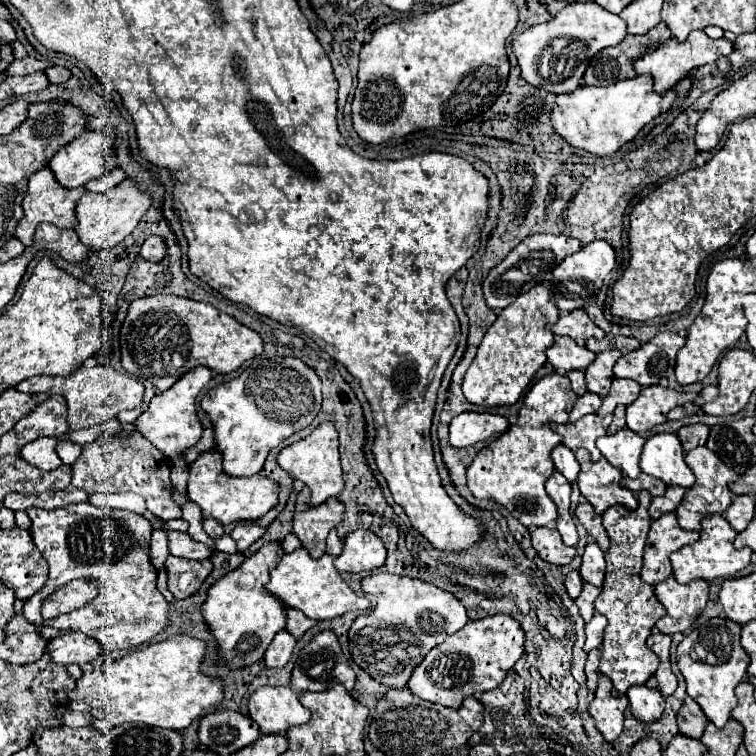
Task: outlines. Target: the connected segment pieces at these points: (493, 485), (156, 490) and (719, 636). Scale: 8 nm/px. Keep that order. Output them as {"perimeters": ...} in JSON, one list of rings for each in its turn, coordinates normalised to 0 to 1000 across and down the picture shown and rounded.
{"perimeters":[[[[724,495],[697,519],[692,540],[687,542],[684,561],[665,577],[652,582],[636,595],[618,619],[618,643],[628,659],[652,659],[671,669],[676,680],[697,698],[731,696],[737,685],[734,664],[726,661],[721,635],[734,624],[729,595],[742,587],[742,577],[729,569],[726,558],[750,558],[753,545],[761,537],[763,521],[755,516],[755,505],[742,495]]],[[[157,571],[128,579],[120,587],[110,590],[107,603],[94,616],[97,632],[94,640],[118,653],[126,651],[179,651],[187,653],[194,664],[194,675],[213,685],[239,685],[237,667],[226,659],[226,635],[224,635],[224,611],[194,579],[184,571]]],[[[940,817],[933,825],[919,828],[896,854],[896,881],[909,902],[909,918],[930,937],[933,947],[948,960],[956,963],[967,950],[967,939],[975,931],[972,907],[985,899],[991,868],[983,862],[978,849],[980,825],[972,825],[962,817]]]]}

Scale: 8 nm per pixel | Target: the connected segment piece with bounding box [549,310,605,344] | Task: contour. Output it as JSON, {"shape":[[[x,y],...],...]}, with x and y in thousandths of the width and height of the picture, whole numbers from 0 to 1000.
{"shape":[[[763,410],[763,413],[753,413],[742,418],[734,429],[726,431],[726,437],[734,444],[755,444],[763,455],[774,455],[774,450],[782,444],[787,447],[800,444],[800,439],[784,429],[784,423],[776,418],[774,410]]]}

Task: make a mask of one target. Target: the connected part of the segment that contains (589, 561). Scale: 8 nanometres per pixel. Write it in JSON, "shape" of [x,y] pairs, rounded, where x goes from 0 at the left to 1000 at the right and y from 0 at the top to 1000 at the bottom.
{"shape":[[[787,717],[776,720],[776,725],[771,730],[771,746],[766,751],[766,759],[771,762],[774,770],[779,770],[784,775],[798,772],[800,741],[798,741],[798,728],[792,725],[792,720],[787,720]]]}

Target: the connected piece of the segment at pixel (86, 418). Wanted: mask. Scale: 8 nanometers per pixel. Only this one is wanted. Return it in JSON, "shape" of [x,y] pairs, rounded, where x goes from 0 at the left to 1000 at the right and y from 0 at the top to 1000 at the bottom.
{"shape":[[[107,484],[104,489],[99,489],[94,497],[89,500],[78,500],[78,497],[67,497],[65,500],[65,511],[62,505],[57,505],[60,500],[49,500],[49,513],[44,508],[44,500],[36,500],[30,505],[25,505],[20,513],[28,519],[62,519],[62,521],[81,521],[89,529],[89,558],[91,558],[91,569],[107,569],[107,566],[120,566],[126,561],[136,561],[147,553],[152,553],[157,545],[163,542],[173,542],[173,540],[184,540],[187,529],[189,529],[189,519],[192,511],[163,492],[155,492],[144,484]]]}

